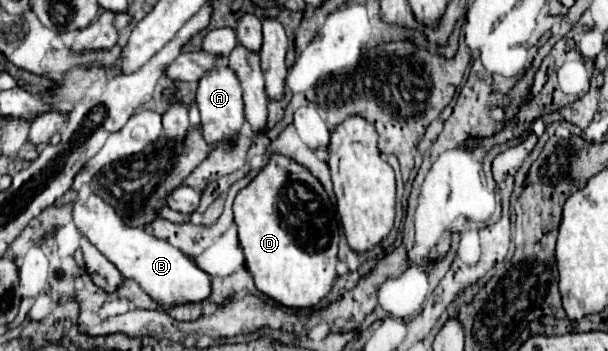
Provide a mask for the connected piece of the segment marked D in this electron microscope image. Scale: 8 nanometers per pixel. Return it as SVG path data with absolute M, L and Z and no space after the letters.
M271 154L269 162L259 170L259 174L237 192L233 212L239 230L239 244L257 290L289 308L313 308L329 294L333 278L337 276L335 264L339 222L325 188L319 184L319 180L315 180L315 176L311 176L311 172L307 172L307 168L295 164L295 160L289 156Z

